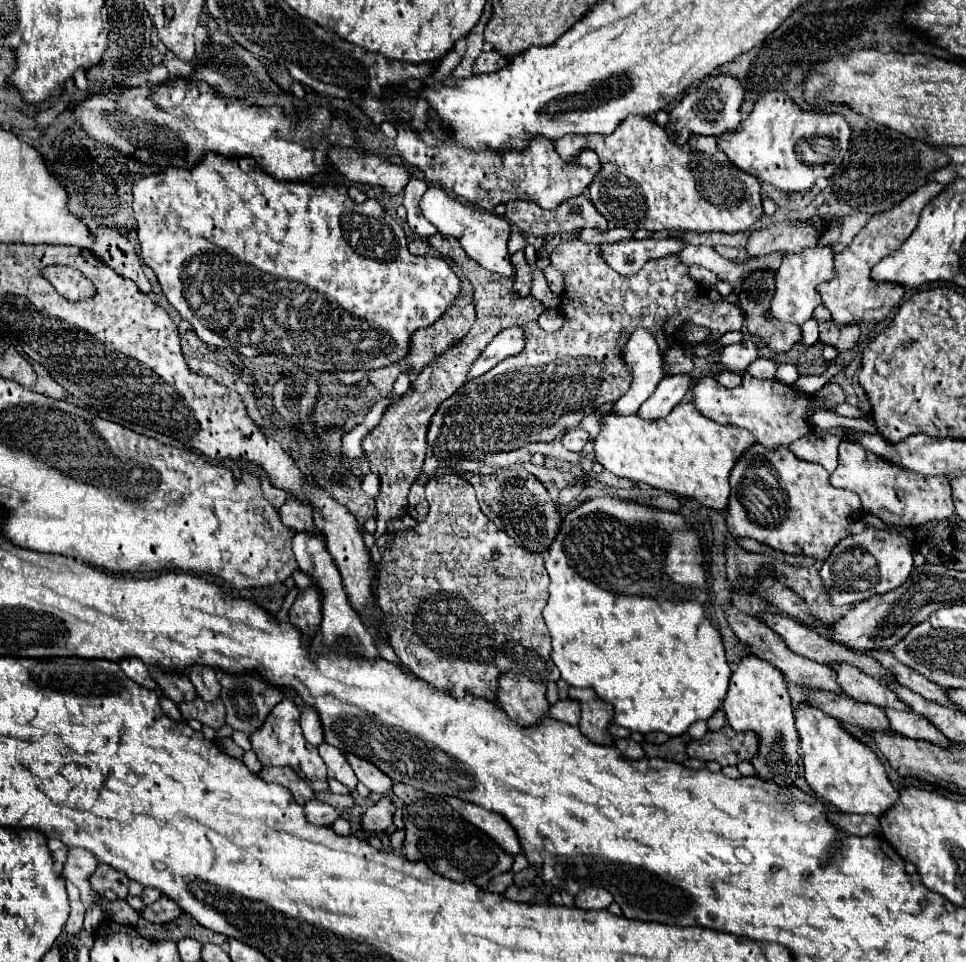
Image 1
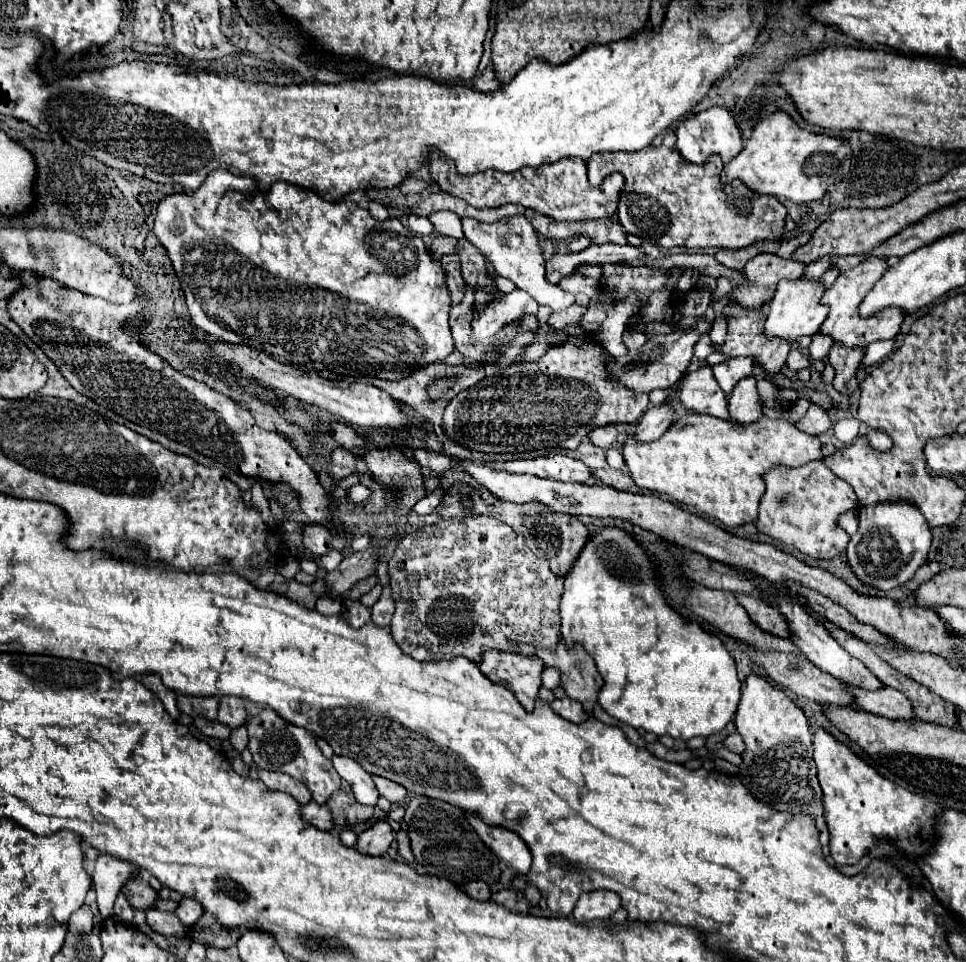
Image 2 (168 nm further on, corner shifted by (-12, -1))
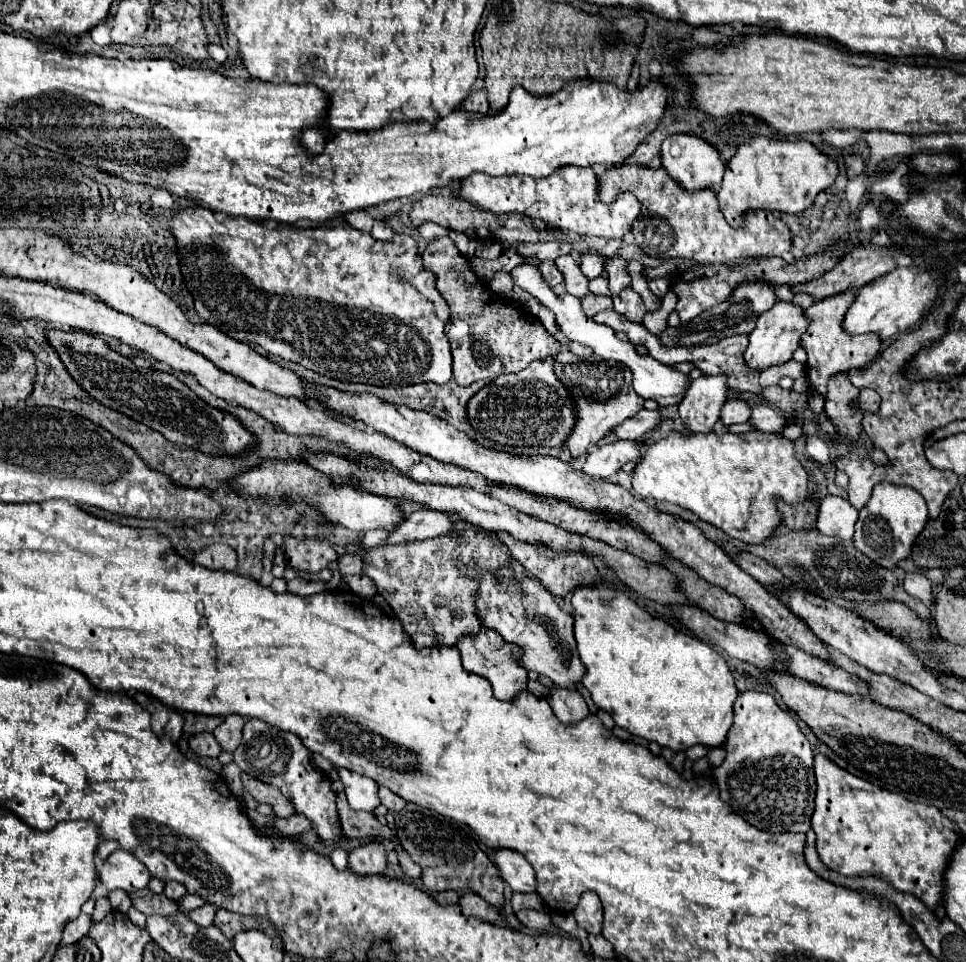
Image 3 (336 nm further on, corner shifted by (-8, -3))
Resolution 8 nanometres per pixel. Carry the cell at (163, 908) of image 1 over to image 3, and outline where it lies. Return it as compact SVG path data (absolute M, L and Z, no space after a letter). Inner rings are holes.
M204 905L204 907L198 907L198 909L188 913L188 917L202 927L210 927L214 923L214 915L216 915L214 905Z

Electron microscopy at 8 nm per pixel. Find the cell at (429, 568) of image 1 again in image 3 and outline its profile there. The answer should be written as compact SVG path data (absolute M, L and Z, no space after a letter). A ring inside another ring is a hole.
M480 529L450 533L424 541L378 545L372 549L358 547L356 553L362 555L362 573L376 583L378 593L394 609L404 631L410 633L414 645L418 647L456 645L458 637L480 631L482 623L474 611L474 591L478 581L458 573L458 567L454 565L456 555L462 563L468 563L474 571L480 573L494 573L498 567L510 561L506 545Z

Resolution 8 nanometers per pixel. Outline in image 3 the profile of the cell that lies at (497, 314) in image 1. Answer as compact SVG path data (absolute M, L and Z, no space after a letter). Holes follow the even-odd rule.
M588 293L586 297L582 297L580 301L582 301L582 308L588 317L594 317L598 311L612 307L610 297L598 297L598 295L592 295L592 293Z

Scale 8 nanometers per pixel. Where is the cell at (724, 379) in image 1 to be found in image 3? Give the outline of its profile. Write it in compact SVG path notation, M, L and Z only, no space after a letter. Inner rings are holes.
M728 399L724 405L722 405L722 411L720 411L720 421L730 427L734 423L746 423L750 419L750 407L746 401L742 399Z

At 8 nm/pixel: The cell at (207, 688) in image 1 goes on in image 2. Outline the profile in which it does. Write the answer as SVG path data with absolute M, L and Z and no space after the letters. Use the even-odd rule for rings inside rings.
M220 697L220 705L218 705L218 721L228 725L228 727L240 727L244 725L248 719L246 715L246 707L244 707L244 699L238 697Z

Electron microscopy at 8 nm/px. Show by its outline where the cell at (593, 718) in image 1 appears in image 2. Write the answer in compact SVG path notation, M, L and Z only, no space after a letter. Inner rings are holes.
M558 641L556 649L538 649L536 655L546 665L554 665L562 671L562 685L568 697L580 701L588 717L594 717L598 693L604 683L594 665L594 659L582 647L574 647L574 651L568 651L564 641Z

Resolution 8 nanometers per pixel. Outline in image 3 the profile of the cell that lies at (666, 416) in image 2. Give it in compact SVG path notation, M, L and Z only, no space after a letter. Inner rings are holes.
M616 441L600 447L592 447L582 465L582 473L594 479L608 479L620 471L626 461L640 459L640 449L634 441Z

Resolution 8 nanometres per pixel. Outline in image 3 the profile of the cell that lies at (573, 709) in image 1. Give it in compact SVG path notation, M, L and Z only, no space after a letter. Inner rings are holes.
M554 689L548 697L548 703L562 723L576 723L590 715L584 697L572 689Z

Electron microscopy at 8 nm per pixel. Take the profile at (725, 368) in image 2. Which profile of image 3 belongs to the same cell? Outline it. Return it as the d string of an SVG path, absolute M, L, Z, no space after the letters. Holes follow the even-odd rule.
M698 377L692 381L686 397L678 405L682 423L690 433L710 433L720 417L720 407L726 401L726 377Z

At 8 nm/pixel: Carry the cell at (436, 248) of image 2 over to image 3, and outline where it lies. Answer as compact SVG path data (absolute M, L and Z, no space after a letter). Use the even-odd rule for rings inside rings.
M450 237L430 241L422 259L424 267L436 275L436 289L448 301L452 311L446 335L454 355L454 381L460 387L468 387L480 379L496 379L502 373L520 373L532 361L554 357L562 349L582 357L592 355L592 349L580 343L560 343L542 327L538 317L522 313L522 309L516 309L512 301L496 295L484 279L476 277L470 261L458 251Z

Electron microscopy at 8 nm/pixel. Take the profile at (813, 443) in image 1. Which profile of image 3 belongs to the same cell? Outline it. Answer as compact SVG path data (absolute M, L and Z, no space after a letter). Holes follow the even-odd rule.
M748 431L742 435L672 433L670 437L660 439L658 443L646 449L644 459L634 469L632 487L634 493L638 493L644 499L680 505L696 513L702 521L722 529L732 539L756 545L770 539L778 529L778 525L782 523L782 513L778 513L776 507L778 501L784 501L786 505L788 503L798 505L808 497L808 475L794 455L794 443L776 433L760 433L760 431Z

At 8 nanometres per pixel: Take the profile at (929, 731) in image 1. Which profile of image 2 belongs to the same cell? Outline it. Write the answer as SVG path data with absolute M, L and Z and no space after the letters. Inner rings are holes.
M850 687L850 691L854 693L856 705L862 711L882 715L886 719L916 719L910 701L892 687L882 687L878 691L862 691L858 687Z

